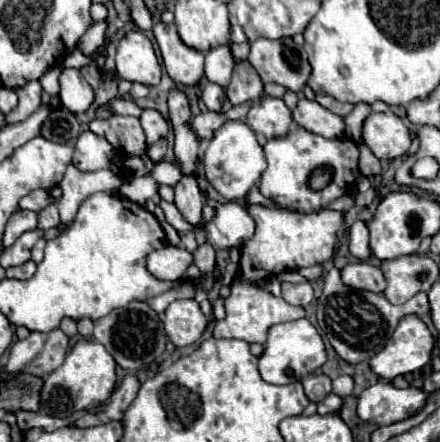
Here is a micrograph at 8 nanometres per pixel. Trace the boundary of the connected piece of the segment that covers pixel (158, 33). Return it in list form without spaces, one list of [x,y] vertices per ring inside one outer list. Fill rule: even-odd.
[[[173,23],[153,25],[153,35],[159,43],[165,69],[177,85],[197,85],[203,77],[205,55],[193,47],[187,47]]]

